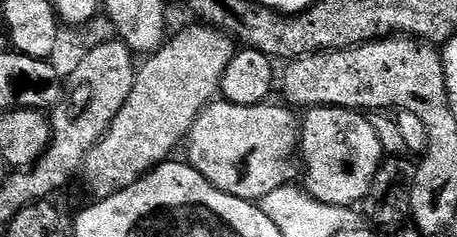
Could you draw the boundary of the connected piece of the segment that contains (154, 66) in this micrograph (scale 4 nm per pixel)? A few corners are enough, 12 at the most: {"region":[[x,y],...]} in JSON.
{"region":[[194,22],[137,67],[85,187],[106,199],[186,142],[234,40]]}

